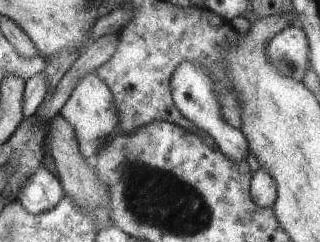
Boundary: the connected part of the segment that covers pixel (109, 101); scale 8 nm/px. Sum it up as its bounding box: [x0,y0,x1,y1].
[59,72,121,159]

